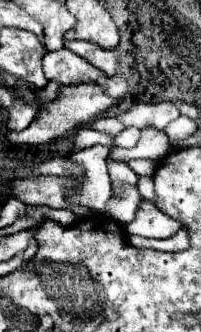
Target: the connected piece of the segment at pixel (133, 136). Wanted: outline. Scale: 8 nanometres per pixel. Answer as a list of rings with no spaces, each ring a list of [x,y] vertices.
[[[125,127],[125,129],[115,137],[115,145],[117,145],[117,147],[123,147],[123,149],[129,149],[129,147],[133,147],[133,145],[139,141],[139,135],[141,135],[139,129],[135,129],[135,127]]]

